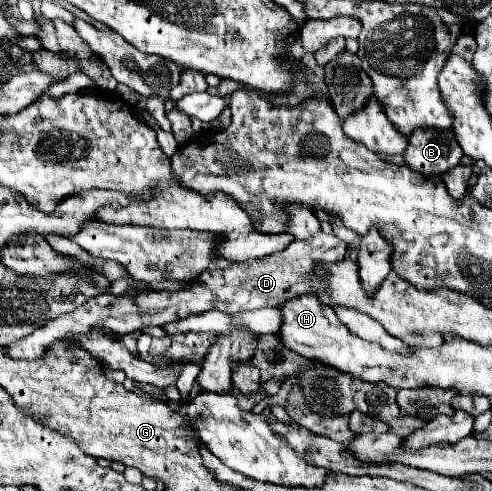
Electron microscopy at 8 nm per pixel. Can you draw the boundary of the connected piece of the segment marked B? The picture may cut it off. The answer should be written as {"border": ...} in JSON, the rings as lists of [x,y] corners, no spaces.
{"border":[[[431,128],[413,132],[403,154],[405,164],[425,178],[443,176],[447,170],[459,164],[461,156],[463,152],[459,144],[455,144],[455,136],[451,136],[451,130],[431,132]]]}

